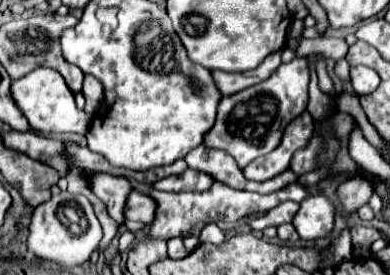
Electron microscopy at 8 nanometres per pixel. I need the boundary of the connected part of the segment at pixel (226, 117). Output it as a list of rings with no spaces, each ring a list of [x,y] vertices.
[[[295,57],[291,63],[281,63],[269,79],[223,97],[219,101],[215,125],[209,129],[209,133],[205,133],[205,145],[213,149],[225,149],[241,169],[255,157],[267,155],[279,145],[287,123],[305,111],[307,85],[309,61],[305,57]]]

